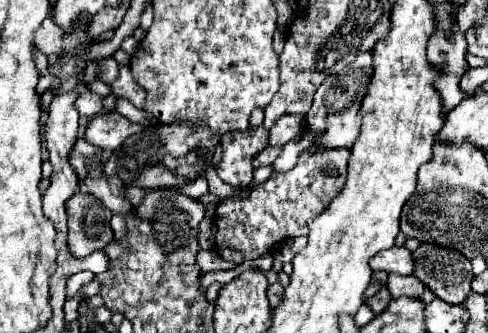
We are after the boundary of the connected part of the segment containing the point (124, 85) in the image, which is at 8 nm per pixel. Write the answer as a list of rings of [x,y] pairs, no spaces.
[[[120,66],[120,76],[112,86],[114,96],[118,98],[128,98],[134,106],[142,108],[146,102],[146,90],[142,90],[142,86],[138,86],[138,82],[132,78],[132,72],[128,66]]]

